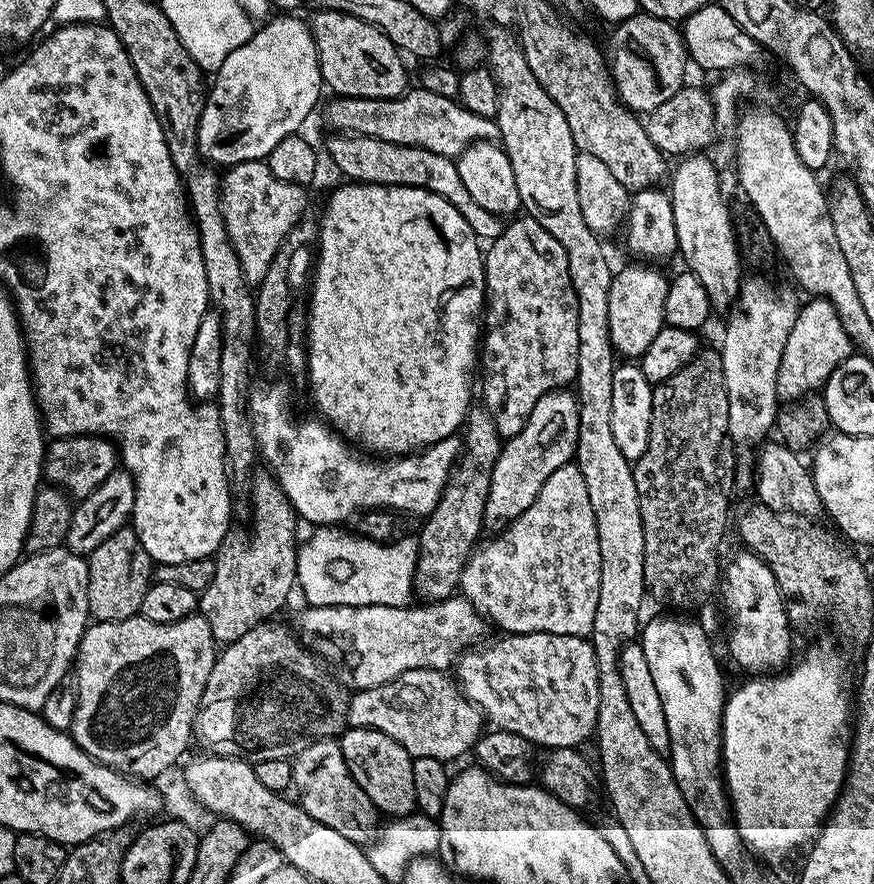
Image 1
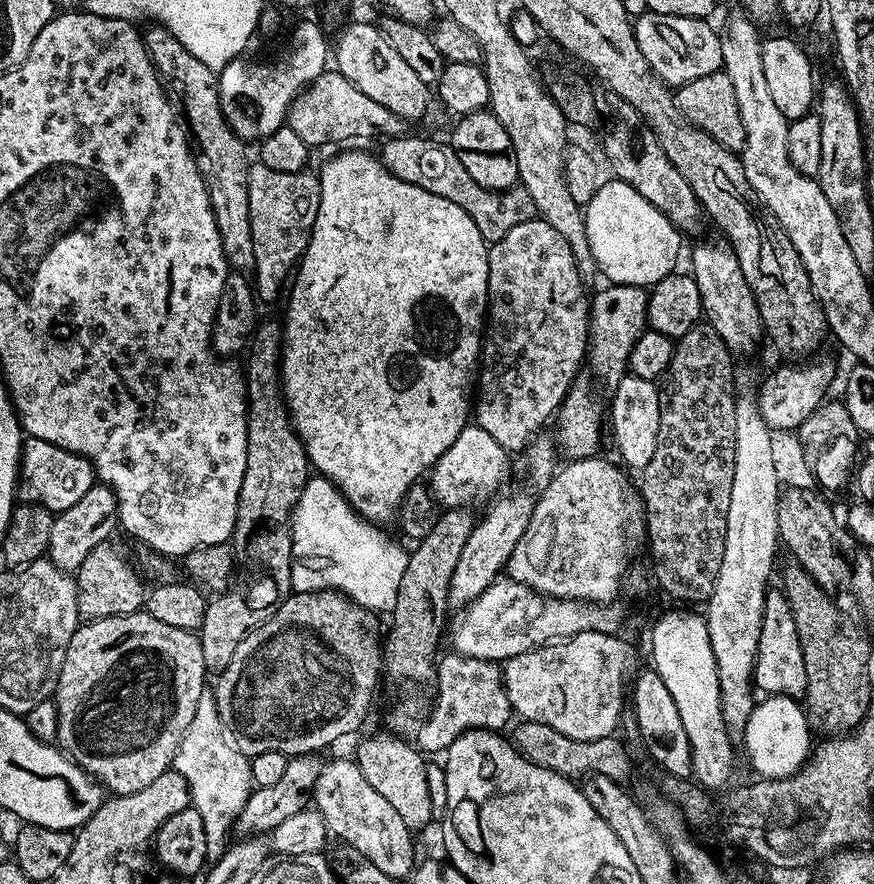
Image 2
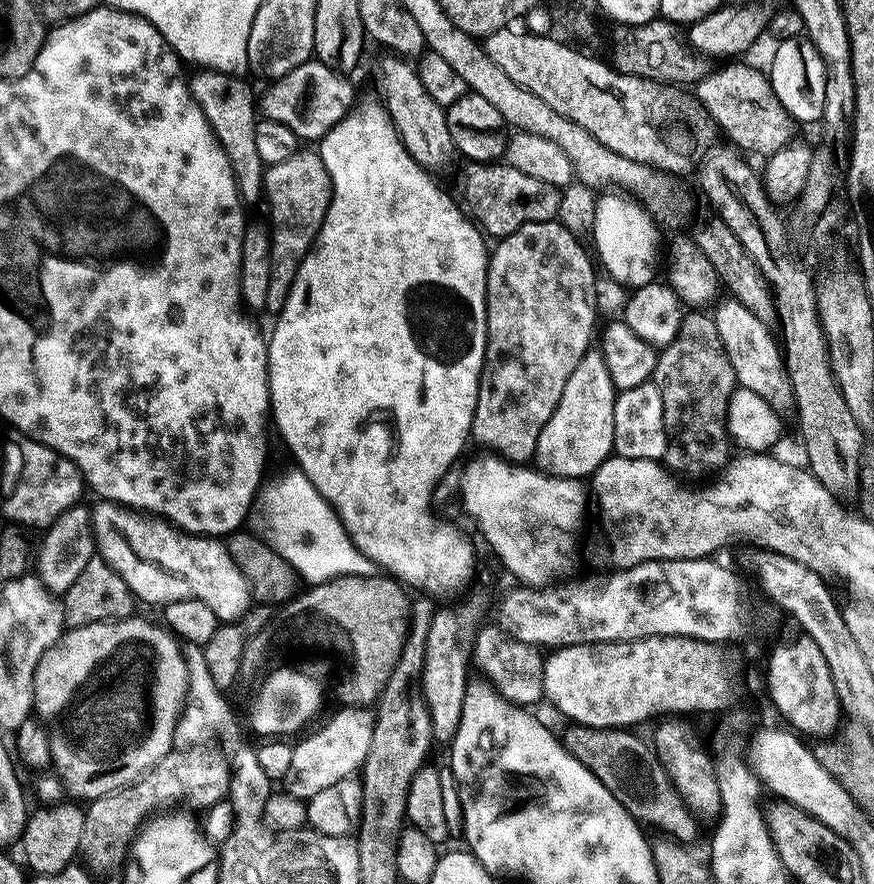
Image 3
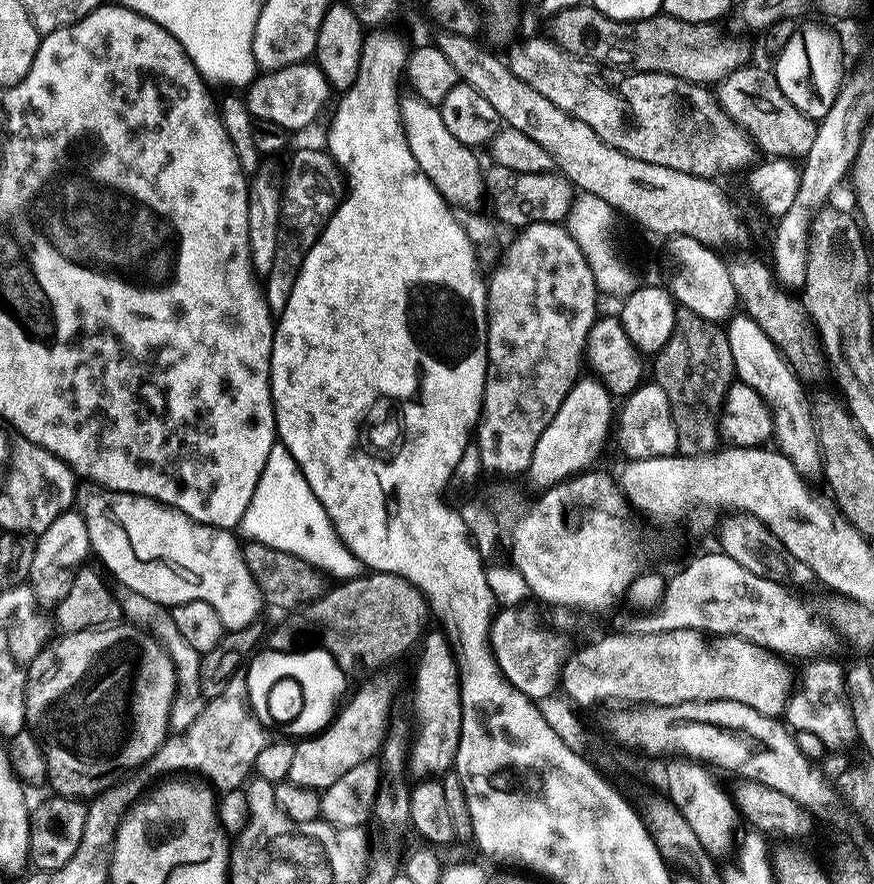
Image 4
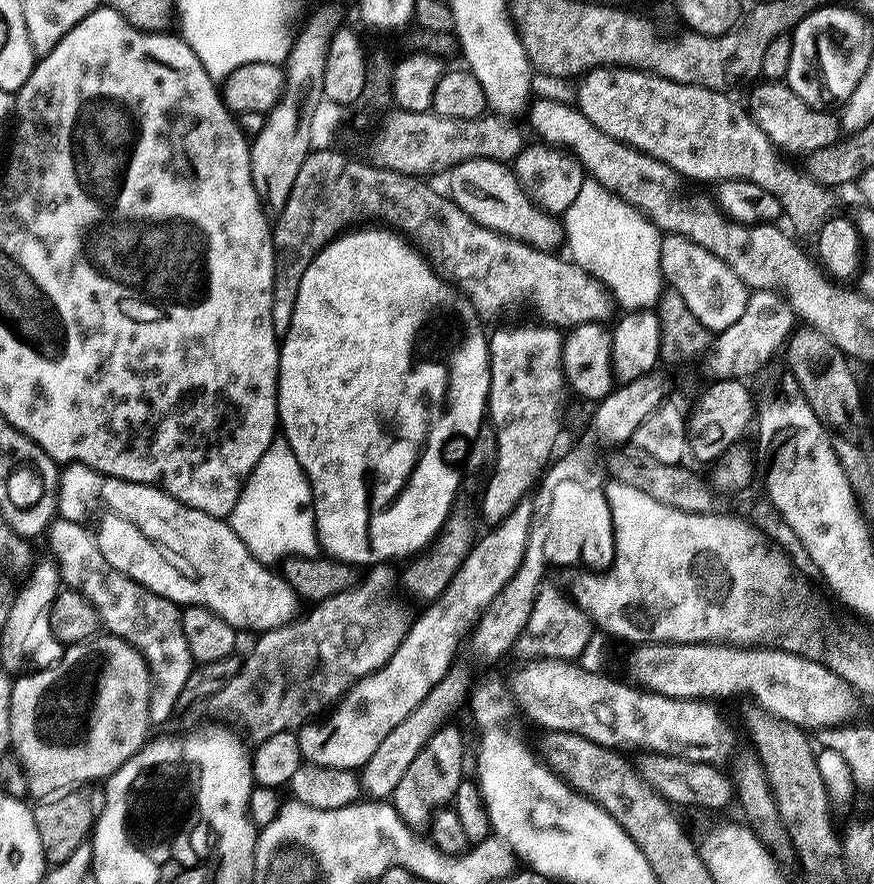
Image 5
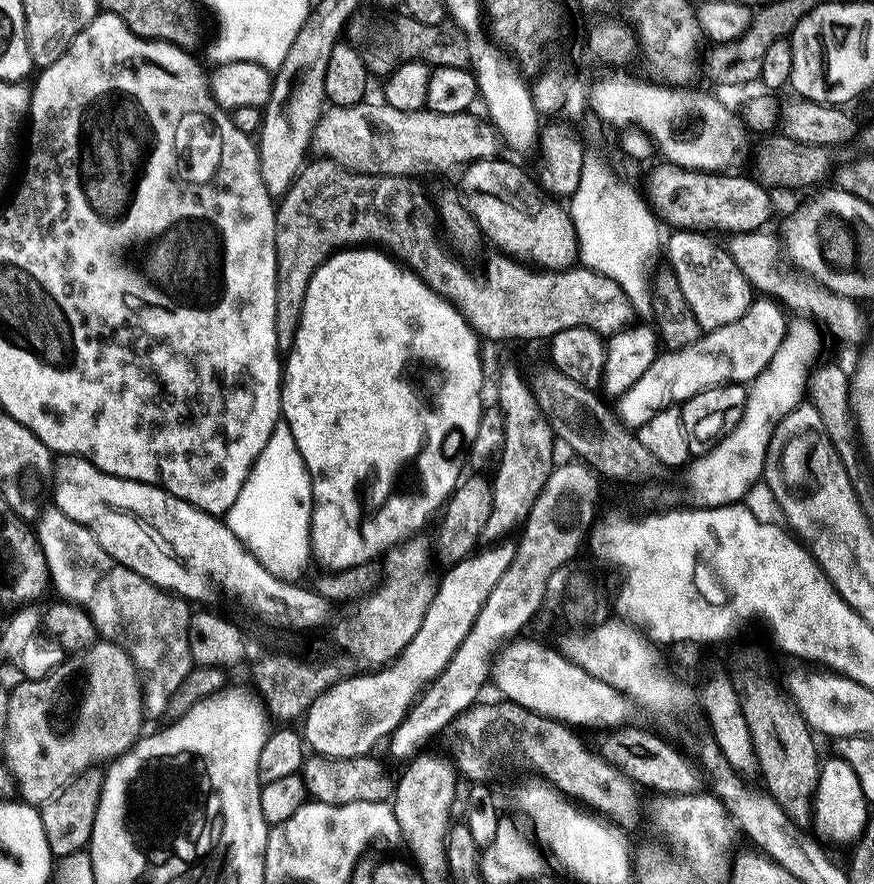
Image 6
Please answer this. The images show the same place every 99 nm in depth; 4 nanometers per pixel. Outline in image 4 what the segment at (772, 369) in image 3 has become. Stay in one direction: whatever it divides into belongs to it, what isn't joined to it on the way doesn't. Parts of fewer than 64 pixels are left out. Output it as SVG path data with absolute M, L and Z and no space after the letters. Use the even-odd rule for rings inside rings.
M736 314L727 321L726 331L730 342L730 354L734 358L735 375L739 383L755 388L763 396L768 411L772 413L772 430L775 447L793 463L805 478L821 475L822 455L817 436L814 412L808 409L804 397L805 385L799 379L783 354L774 346L772 339L765 334L746 314Z

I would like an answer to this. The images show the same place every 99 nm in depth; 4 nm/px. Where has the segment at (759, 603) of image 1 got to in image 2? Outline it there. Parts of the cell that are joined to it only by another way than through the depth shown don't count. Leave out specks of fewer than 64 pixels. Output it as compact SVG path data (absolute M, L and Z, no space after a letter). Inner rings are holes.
M780 590L769 591L764 597L762 634L756 650L753 683L759 691L761 689L767 695L798 698L807 691L805 656L802 654L801 643L798 642L798 630L794 626L794 618L788 611L788 599Z

